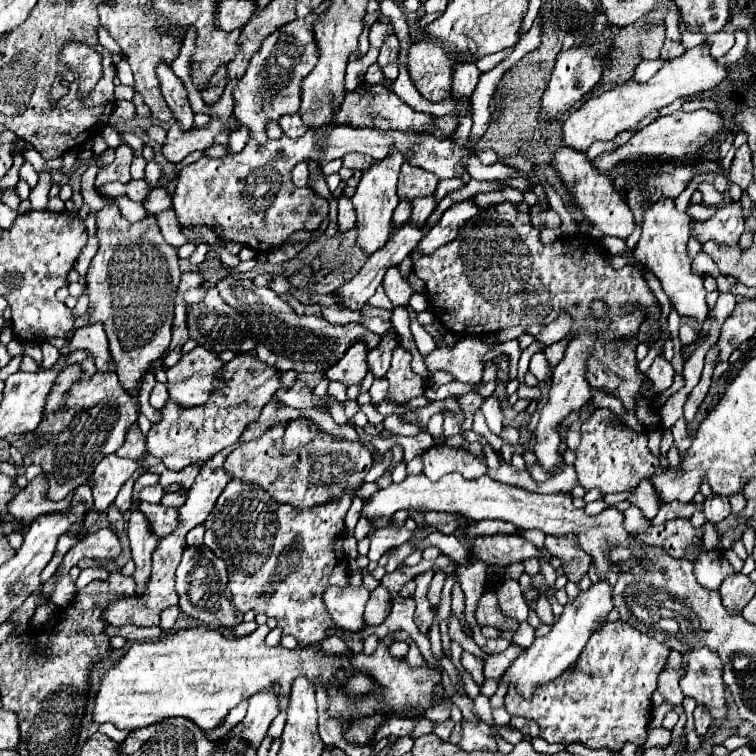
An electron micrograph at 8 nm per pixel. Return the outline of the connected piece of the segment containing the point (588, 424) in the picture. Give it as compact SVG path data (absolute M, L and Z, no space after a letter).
M597 408L581 426L582 442L576 450L576 472L578 482L586 488L598 488L606 492L624 492L638 486L646 476L654 476L658 458L648 450L646 434L636 434L627 425L612 422L614 413L606 408Z

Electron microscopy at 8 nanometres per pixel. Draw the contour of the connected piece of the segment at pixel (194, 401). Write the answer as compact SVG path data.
M196 346L192 352L184 354L176 366L168 368L168 394L178 404L186 408L206 404L214 390L226 386L226 380L218 378L224 362L216 352Z

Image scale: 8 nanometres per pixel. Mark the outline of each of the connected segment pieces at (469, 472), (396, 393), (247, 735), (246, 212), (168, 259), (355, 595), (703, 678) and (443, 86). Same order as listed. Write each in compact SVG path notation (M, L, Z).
M440 444L440 448L432 446L424 452L424 474L428 478L442 478L444 474L460 472L468 480L474 480L488 470L484 462L484 458L474 456L466 448L450 448Z
M402 346L394 348L392 364L390 364L386 378L390 382L388 398L398 404L406 404L408 400L412 400L416 396L424 396L424 392L428 388L428 382L410 368L410 360L412 360L412 356L408 350L404 350Z
M272 686L266 692L258 692L248 702L250 702L248 714L234 732L240 734L248 744L252 744L252 748L258 748L266 736L268 726L272 724L272 720L280 712L278 688Z
M326 124L322 128L310 128L298 140L290 140L288 136L282 136L280 140L268 140L266 144L260 146L256 140L250 138L246 142L244 150L238 154L228 154L222 158L200 158L198 162L184 166L178 176L174 196L172 196L174 210L176 210L182 226L190 226L190 224L192 226L208 226L218 236L224 236L226 240L240 242L256 252L270 252L270 250L278 248L296 230L316 230L322 224L322 220L328 216L328 204L330 204L328 198L318 196L308 186L296 188L292 184L290 172L298 162L314 160L314 162L326 164L334 158L342 158L344 152L362 152L362 154L382 160L382 156L386 156L386 152L390 152L390 144L398 144L398 148L402 148L402 154L406 154L406 148L414 148L414 160L410 164L420 166L420 168L436 174L438 178L454 178L454 176L466 174L468 168L466 168L464 160L470 156L476 156L474 150L458 146L452 138L436 138L432 134L422 134L422 136L418 136L418 140L410 140L410 136L406 136L406 132L382 132L376 128L360 128L358 130L358 128Z
M108 198L106 202L108 204L96 212L100 248L86 274L90 306L94 308L90 322L104 324L114 370L122 386L128 392L138 392L150 362L162 358L170 344L174 298L180 282L180 258L178 250L162 238L156 214L148 212L140 222L128 222L116 198Z
M328 586L324 592L324 604L334 620L344 630L360 630L364 626L362 614L364 606L370 598L370 592L362 586L348 586L348 588L338 588L338 586Z
M700 648L682 654L684 676L680 680L682 692L692 696L698 704L710 708L714 718L712 726L718 726L718 720L726 716L726 700L724 700L724 682L722 682L722 660L718 652L710 648Z
M430 42L412 44L408 50L408 72L418 92L430 102L450 98L454 60L444 48Z

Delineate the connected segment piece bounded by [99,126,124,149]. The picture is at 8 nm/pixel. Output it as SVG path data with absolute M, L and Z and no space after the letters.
M106 126L103 132L101 132L99 135L102 136L108 146L113 149L116 149L118 146L120 146L120 144L124 143L124 140L111 126Z

